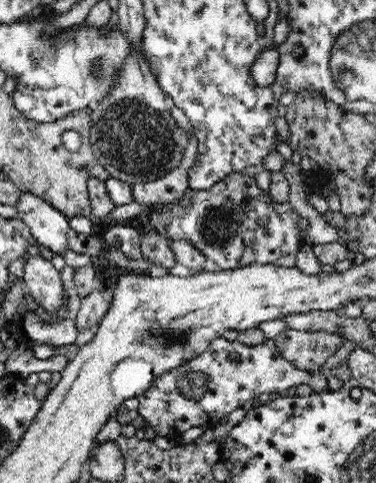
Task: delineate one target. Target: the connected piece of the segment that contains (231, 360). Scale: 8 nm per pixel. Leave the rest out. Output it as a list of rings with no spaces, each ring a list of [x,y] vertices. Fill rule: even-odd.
[[[217,337],[210,342],[205,352],[193,360],[158,376],[149,390],[138,397],[138,411],[157,435],[176,439],[178,435],[187,432],[193,426],[213,428],[230,412],[243,407],[247,400],[263,392],[282,393],[299,384],[309,384],[312,392],[317,394],[329,390],[327,375],[318,371],[295,368],[277,350],[274,339],[264,339],[262,343],[247,346],[236,340],[229,341],[224,337]],[[191,371],[202,374],[206,382],[205,394],[197,402],[193,402],[193,405],[177,400],[176,393],[176,381]]]

